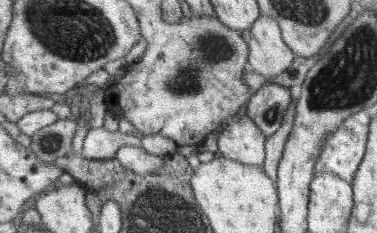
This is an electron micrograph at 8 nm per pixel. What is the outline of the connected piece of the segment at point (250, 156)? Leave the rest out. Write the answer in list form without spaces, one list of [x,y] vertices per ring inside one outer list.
[[[248,114],[226,120],[217,133],[219,152],[227,159],[247,165],[265,165],[266,135]]]

